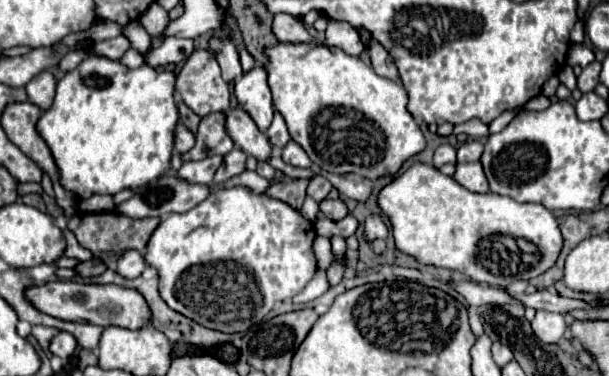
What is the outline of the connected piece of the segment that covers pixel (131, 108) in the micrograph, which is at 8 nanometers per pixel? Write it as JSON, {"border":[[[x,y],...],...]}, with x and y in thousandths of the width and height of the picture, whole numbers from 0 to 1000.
{"border":[[[143,149],[123,186],[110,191],[94,218],[94,250],[84,287],[77,287],[61,324],[61,351],[71,362],[90,420],[100,495],[130,532],[140,532],[153,516],[189,516],[202,500],[222,505],[261,473],[278,447],[284,340],[294,319],[284,245],[284,191],[261,191],[241,170],[215,186],[172,149]]]}

